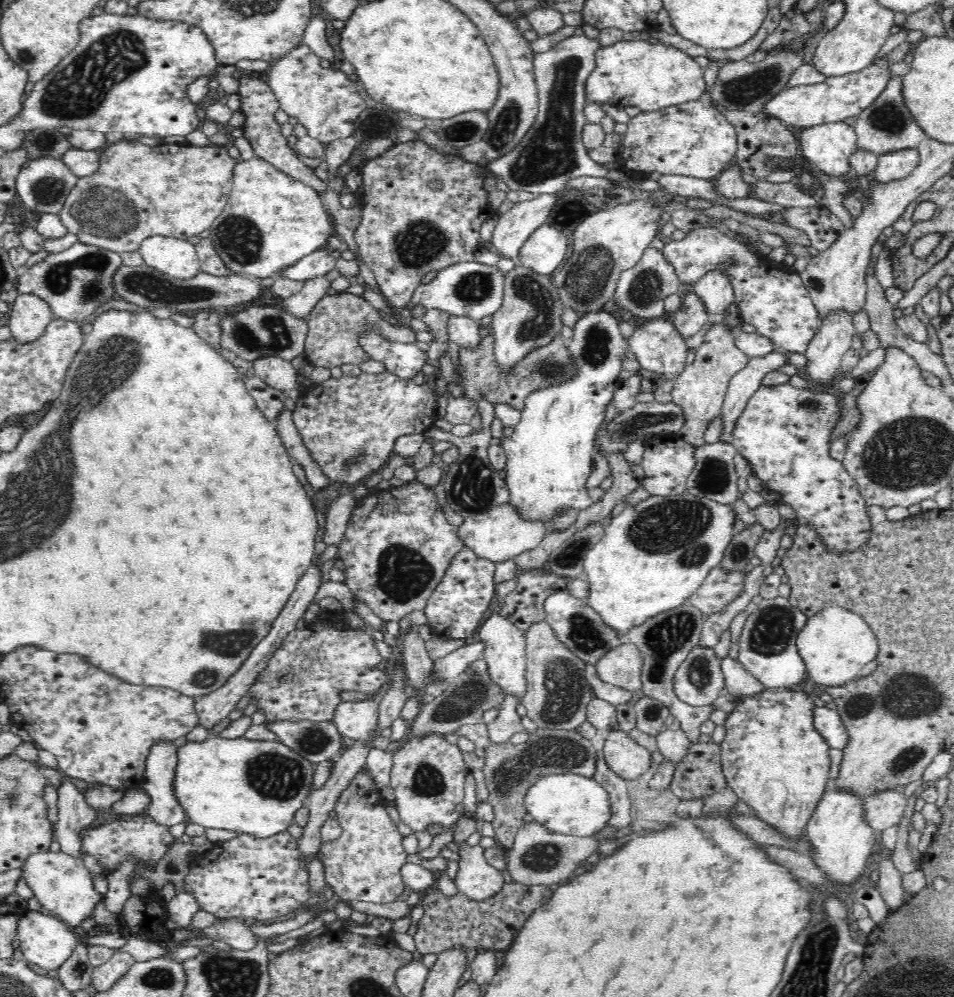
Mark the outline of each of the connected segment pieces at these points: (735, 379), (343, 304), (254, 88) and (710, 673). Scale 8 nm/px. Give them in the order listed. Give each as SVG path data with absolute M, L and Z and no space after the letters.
M776 349L764 356L750 358L747 365L736 372L727 382L722 402L720 405L720 438L722 444L732 444L732 432L736 426L742 409L745 407L748 397L762 384L760 379L767 372L778 370L780 366L788 365L790 360L782 351Z
M334 292L331 295L321 296L311 311L304 318L309 325L309 332L305 339L304 356L306 361L314 367L320 366L330 369L340 367L342 364L357 365L364 359L370 359L357 343L356 335L359 332L364 332L368 325L375 326L377 332L384 333L388 339L406 342L406 344L416 342L415 332L406 323L401 323L400 326L392 326L378 314L377 310L363 296L348 292Z
M240 76L238 78L237 94L240 96L239 112L243 116L243 124L240 126L242 128L242 136L249 142L254 154L266 159L282 172L288 173L290 177L304 181L305 184L308 184L322 195L328 186L314 174L314 169L300 161L297 152L290 148L288 138L280 131L280 125L278 125L274 117L274 114L280 108L279 100L270 85L263 78Z
M694 647L672 678L675 696L693 708L715 703L725 686L720 665L714 649Z

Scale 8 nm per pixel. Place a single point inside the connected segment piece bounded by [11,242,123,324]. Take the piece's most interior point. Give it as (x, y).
(75, 283)

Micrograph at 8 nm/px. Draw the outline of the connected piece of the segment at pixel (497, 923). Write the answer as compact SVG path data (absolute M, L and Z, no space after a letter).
M504 881L501 887L485 899L472 899L460 891L446 896L439 890L428 890L421 894L419 904L424 908L416 932L414 932L414 948L420 954L438 954L446 949L487 948L497 953L507 950L517 929L537 906L546 904L552 896L548 885L525 885L518 881Z

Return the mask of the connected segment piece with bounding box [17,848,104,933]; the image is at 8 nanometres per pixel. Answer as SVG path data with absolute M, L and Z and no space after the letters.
M48 848L42 852L28 853L17 869L19 878L28 885L33 898L40 902L43 910L48 913L54 912L61 921L69 923L79 933L82 920L93 918L96 904L104 900L104 894L94 889L92 875L84 867L82 858L78 855L70 855L62 849L52 852Z

